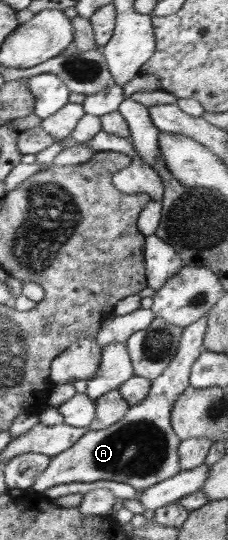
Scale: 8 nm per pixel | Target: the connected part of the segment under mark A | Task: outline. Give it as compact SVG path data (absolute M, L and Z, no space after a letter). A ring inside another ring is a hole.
M207 315L201 317L193 324L189 324L181 331L181 341L177 347L177 353L173 355L171 362L165 367L161 376L151 381L151 388L145 400L129 407L125 416L115 424L101 430L89 430L71 448L52 456L49 465L41 472L35 483L27 491L29 493L43 493L51 486L70 483L91 483L99 480L123 482L130 485L136 492L150 488L163 480L168 480L181 472L179 454L177 454L180 440L171 426L171 409L177 397L190 385L190 372L197 357L205 350L204 334L207 328Z

